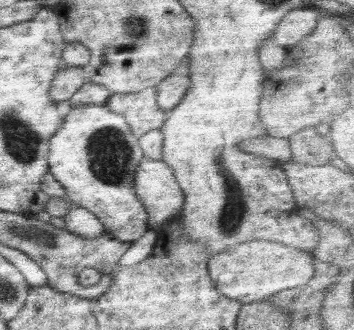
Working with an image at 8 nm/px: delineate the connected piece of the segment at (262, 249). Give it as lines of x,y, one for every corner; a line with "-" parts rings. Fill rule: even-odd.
257,240
233,246
227,252
209,259
209,274
215,280
221,294
241,300
243,304
249,304
269,298
281,290
307,284
309,278
316,272
314,258
311,252
305,250
297,250
285,244
277,244
275,241

